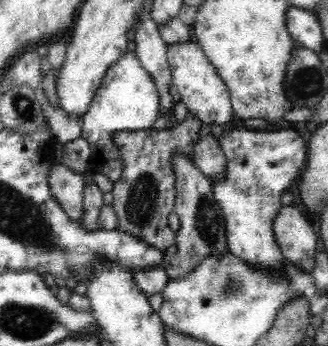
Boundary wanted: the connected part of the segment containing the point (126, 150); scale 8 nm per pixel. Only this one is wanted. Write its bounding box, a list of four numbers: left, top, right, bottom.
[110,115,202,252]

